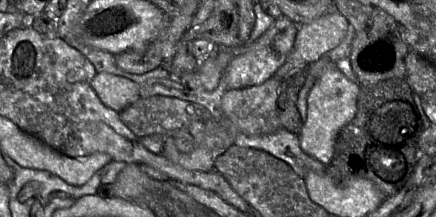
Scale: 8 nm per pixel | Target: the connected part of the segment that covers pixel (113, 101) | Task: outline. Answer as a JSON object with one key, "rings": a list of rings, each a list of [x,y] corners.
{"rings":[[[98,73],[92,81],[92,87],[101,101],[118,113],[141,98],[135,82],[111,73]]]}

